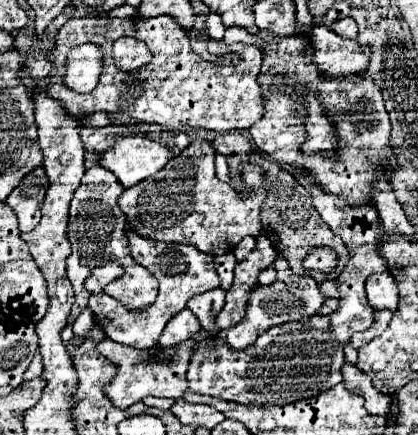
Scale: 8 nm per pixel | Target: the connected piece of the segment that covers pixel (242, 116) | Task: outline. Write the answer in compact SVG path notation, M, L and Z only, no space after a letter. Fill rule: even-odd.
M83 16L83 18L69 18L57 34L57 46L79 46L83 42L93 42L103 46L105 68L99 78L99 84L89 94L79 94L67 90L63 86L65 74L65 54L51 54L49 60L55 62L55 82L53 76L47 84L49 96L59 98L69 114L77 120L97 110L105 112L125 112L129 118L137 122L155 122L165 130L181 130L189 122L199 122L199 128L205 130L239 130L253 126L263 114L263 98L259 94L257 74L263 62L263 52L257 46L247 46L247 52L241 54L243 62L233 65L215 65L203 58L199 58L191 46L187 32L175 18L171 16L155 16L155 18L109 18L109 16ZM119 36L135 36L141 38L151 54L153 60L139 70L119 70L111 58L111 46Z

